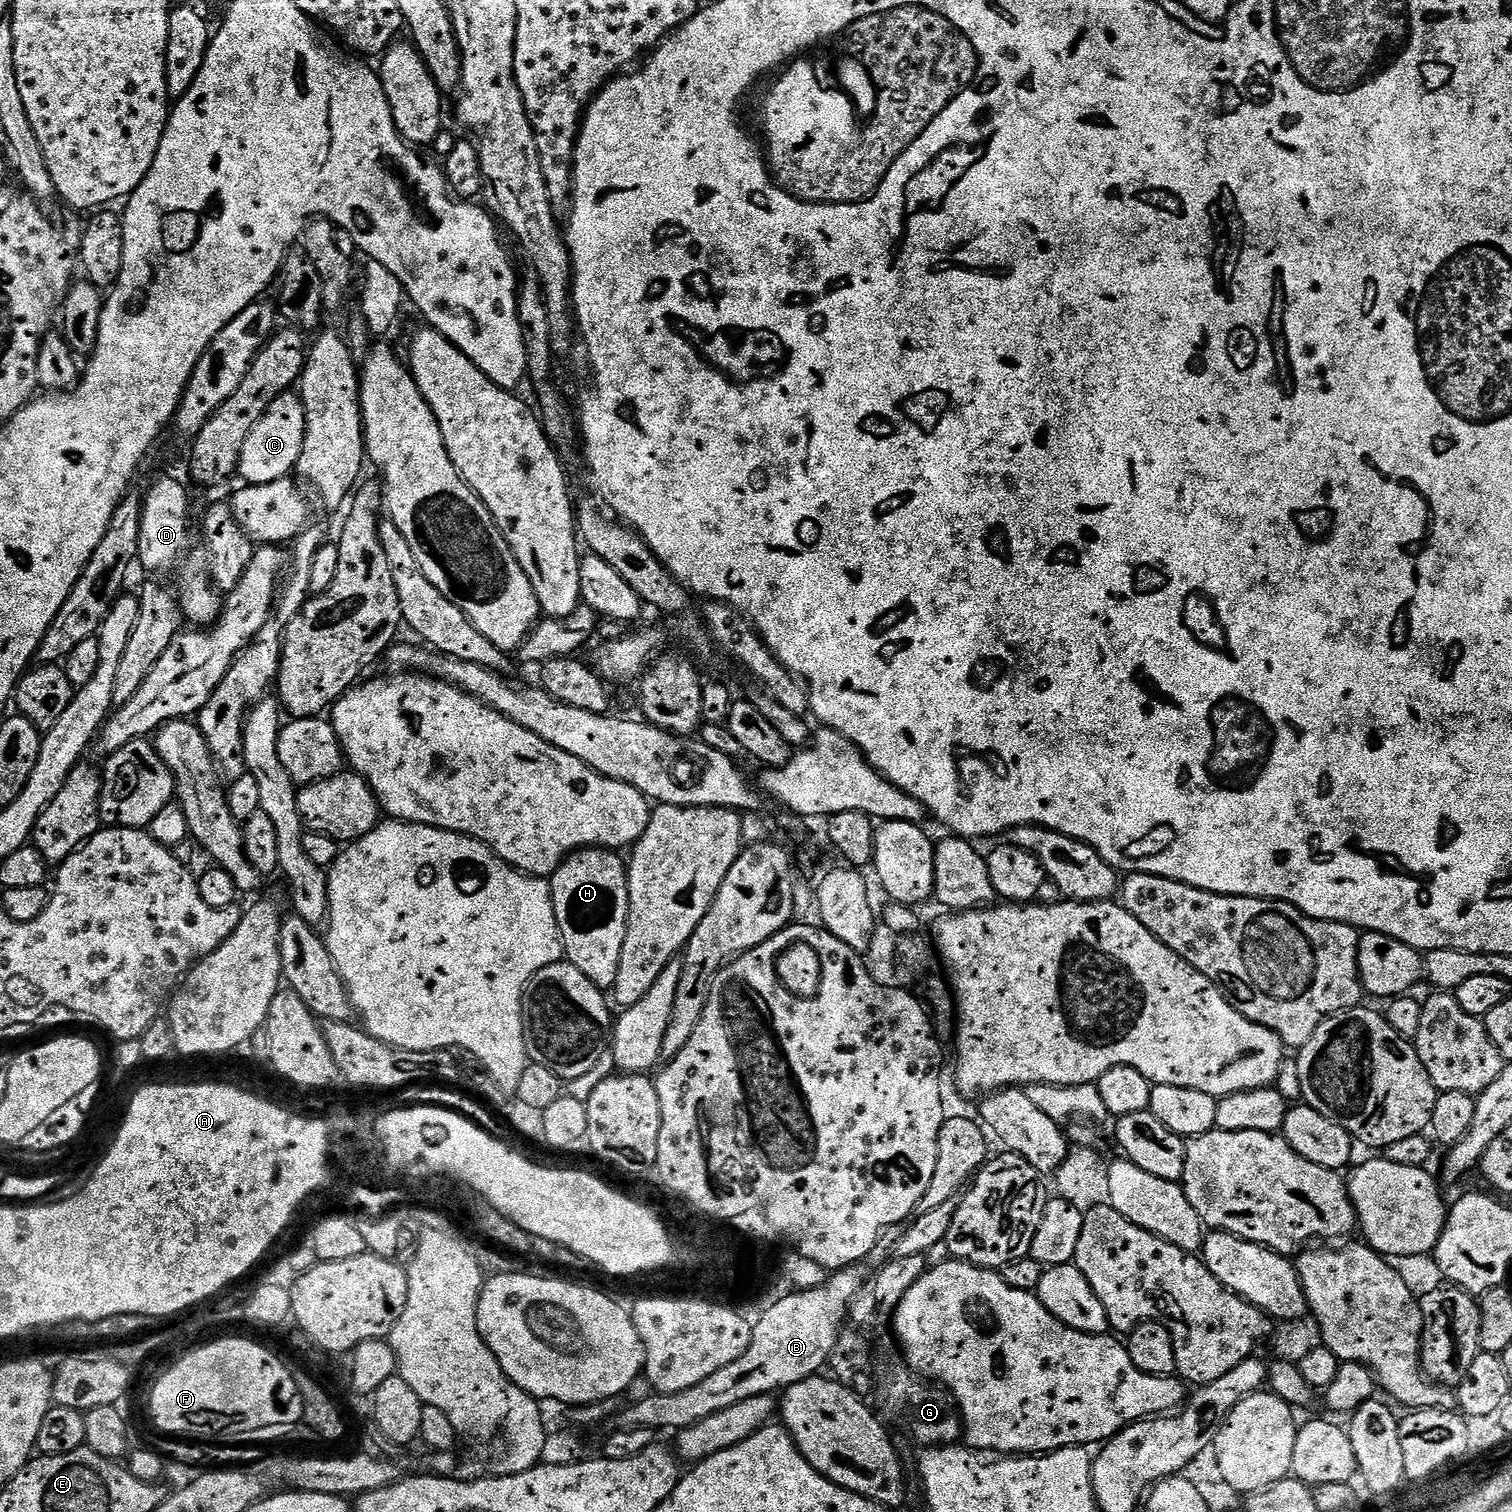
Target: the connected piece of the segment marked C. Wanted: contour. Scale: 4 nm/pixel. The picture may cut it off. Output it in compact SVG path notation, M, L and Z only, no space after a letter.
M295 391L284 392L262 414L262 418L250 430L246 446L242 446L238 476L245 485L270 484L293 475L298 458L302 454L302 442L306 430L306 414Z

